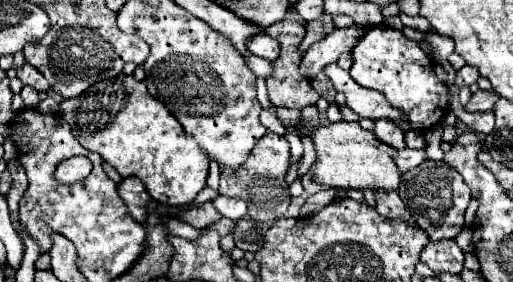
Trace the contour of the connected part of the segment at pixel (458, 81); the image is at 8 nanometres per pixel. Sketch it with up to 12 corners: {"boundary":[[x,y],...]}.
{"boundary":[[464,65],[456,71],[454,85],[470,87],[480,77],[476,67]]}

